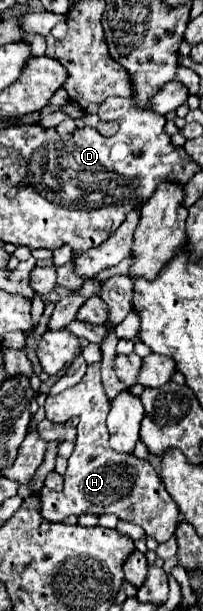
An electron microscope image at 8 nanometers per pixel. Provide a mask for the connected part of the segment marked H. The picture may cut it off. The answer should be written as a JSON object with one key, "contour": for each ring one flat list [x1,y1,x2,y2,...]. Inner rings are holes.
{"contour":[[100,363,88,365,84,379,72,389,66,389,58,395,48,395,44,409,46,418,53,423,66,423,73,417,80,417,80,423,76,427,78,435,74,451,68,459,62,493,40,493,42,517,60,523,68,515,78,517,82,513,114,513,124,521,132,521,144,527,146,535,154,537,158,543,168,541,180,523,178,505,162,487,162,481,150,461,136,459,132,453,120,453,110,447,110,435,106,429,110,399,106,397,100,381]]}

